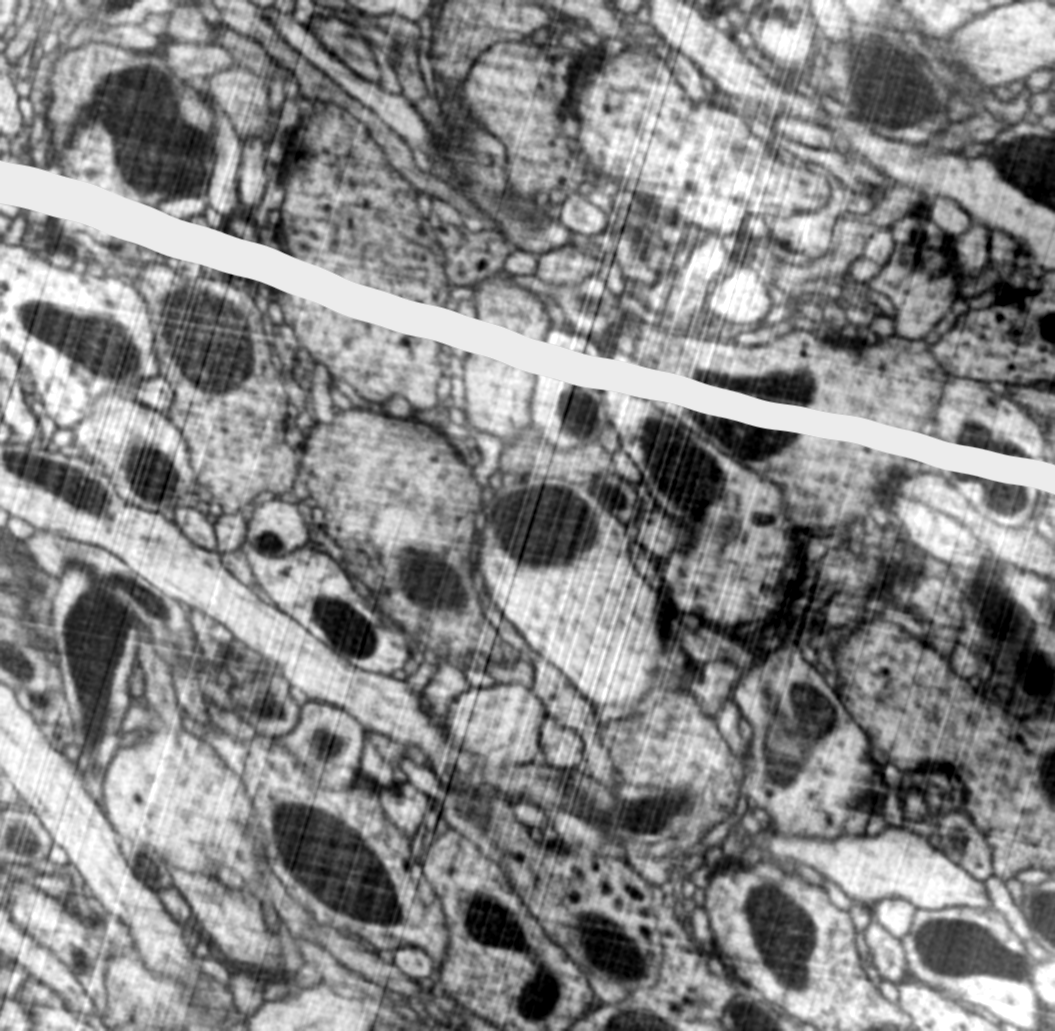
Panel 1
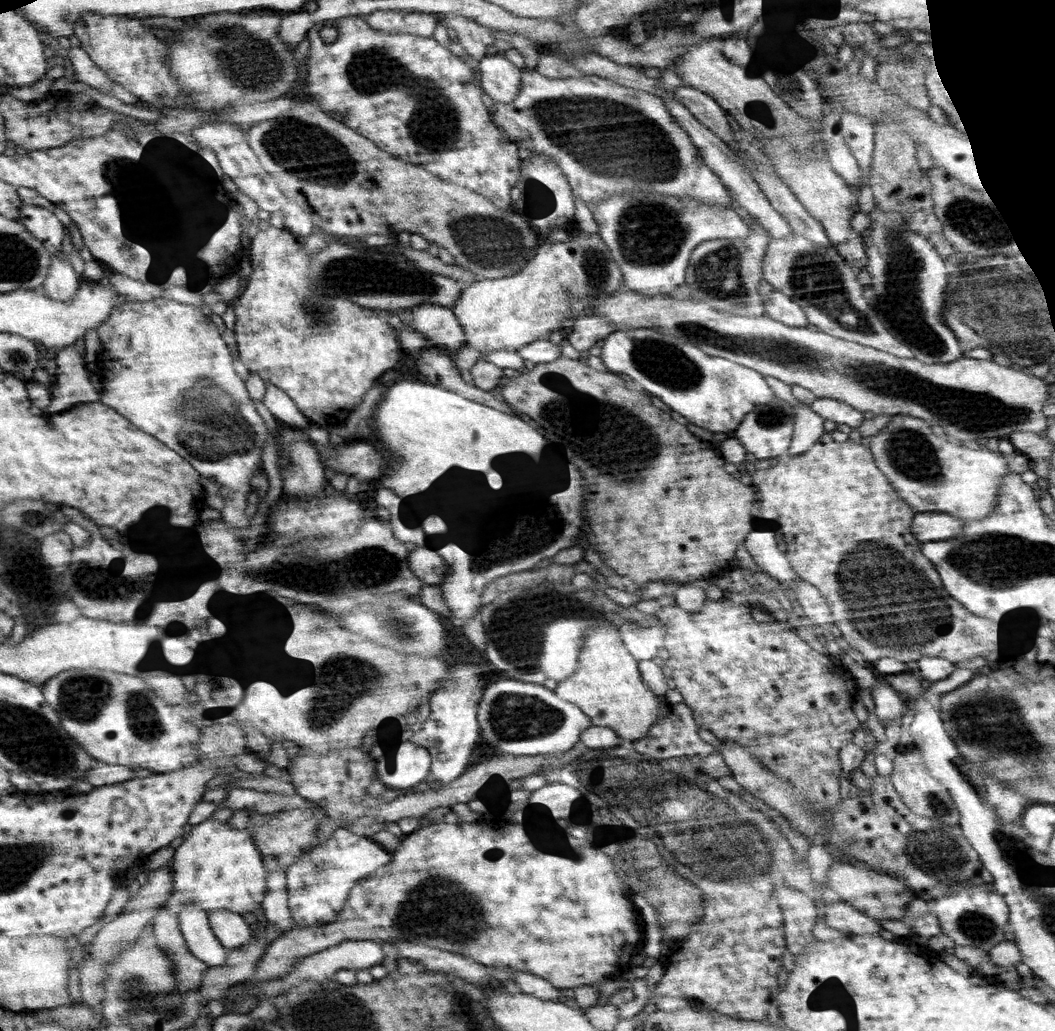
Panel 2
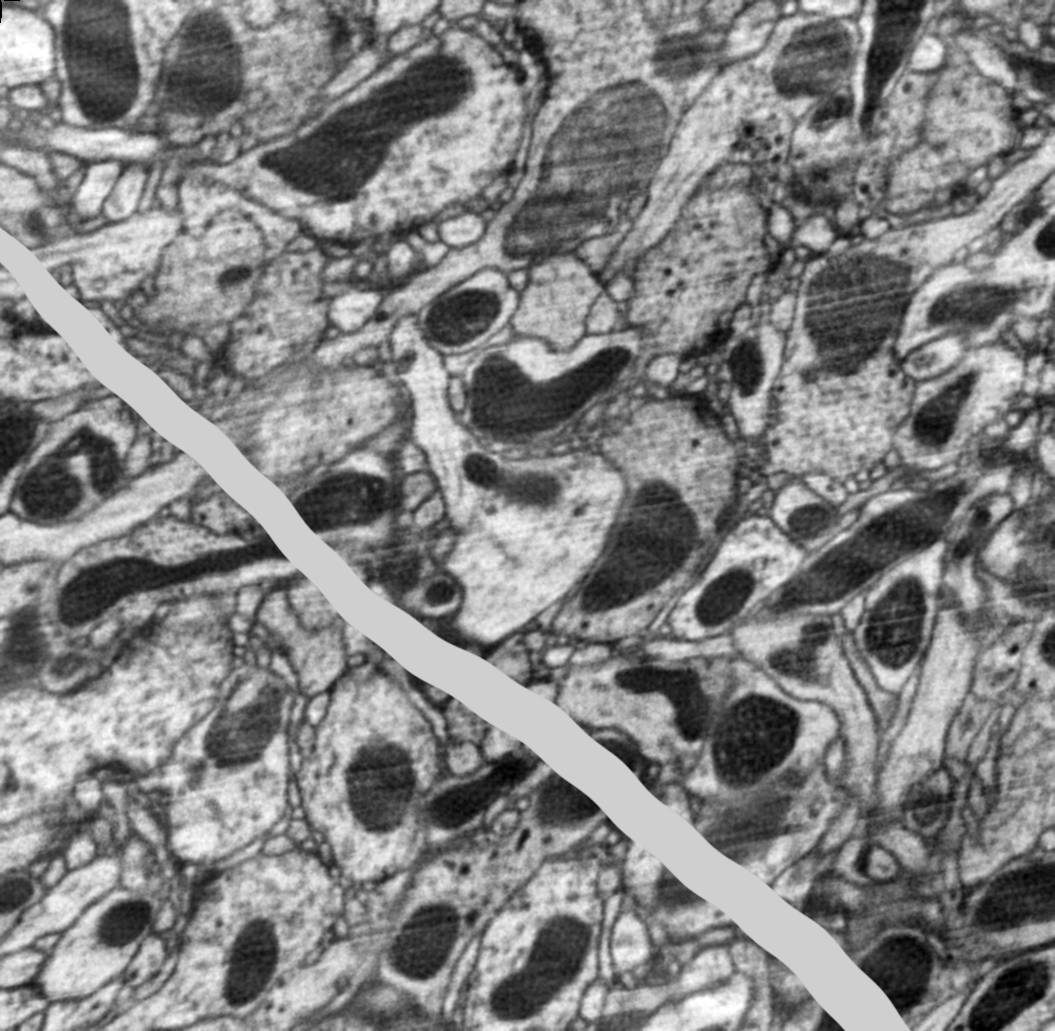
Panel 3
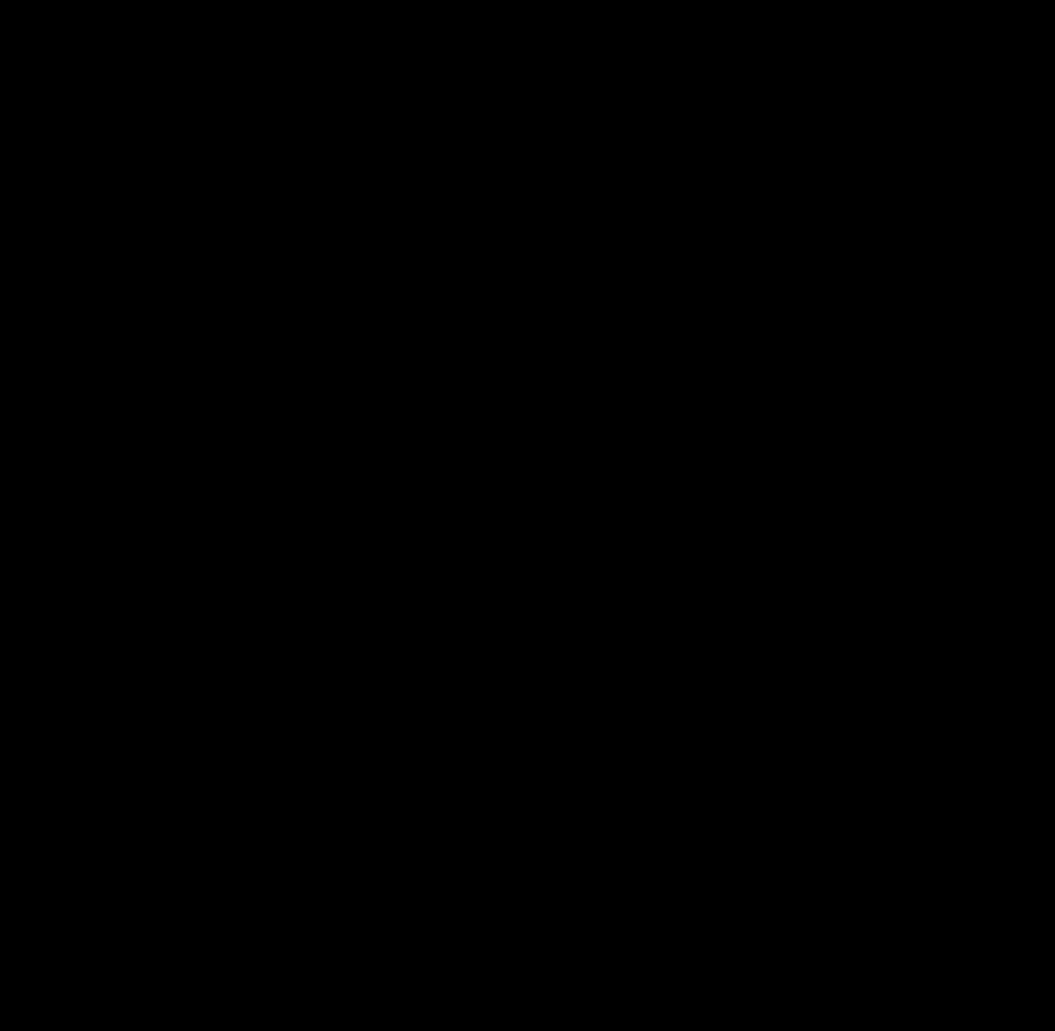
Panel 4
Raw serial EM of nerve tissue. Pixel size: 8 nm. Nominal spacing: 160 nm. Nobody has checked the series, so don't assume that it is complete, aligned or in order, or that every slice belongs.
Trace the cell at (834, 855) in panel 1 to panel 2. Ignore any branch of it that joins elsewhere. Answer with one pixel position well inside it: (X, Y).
(29, 313)

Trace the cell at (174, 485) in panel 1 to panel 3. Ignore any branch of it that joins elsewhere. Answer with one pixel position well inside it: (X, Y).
(946, 412)

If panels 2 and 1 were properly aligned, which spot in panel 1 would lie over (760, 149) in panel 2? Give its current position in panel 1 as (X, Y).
(187, 801)

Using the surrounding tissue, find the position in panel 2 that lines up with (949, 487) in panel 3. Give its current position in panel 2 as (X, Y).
(919, 398)

